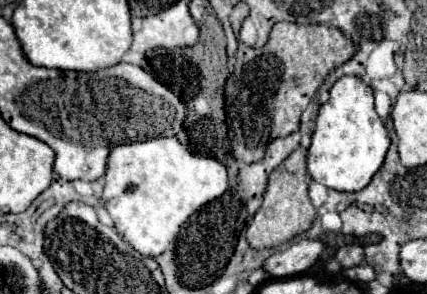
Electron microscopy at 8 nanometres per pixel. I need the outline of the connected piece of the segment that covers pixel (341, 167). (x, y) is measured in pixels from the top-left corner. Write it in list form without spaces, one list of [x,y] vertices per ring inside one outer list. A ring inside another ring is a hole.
[[[341,77],[329,91],[329,101],[321,105],[315,119],[313,141],[307,155],[311,179],[335,191],[361,191],[381,169],[391,137],[385,121],[377,115],[373,89],[361,77]]]

